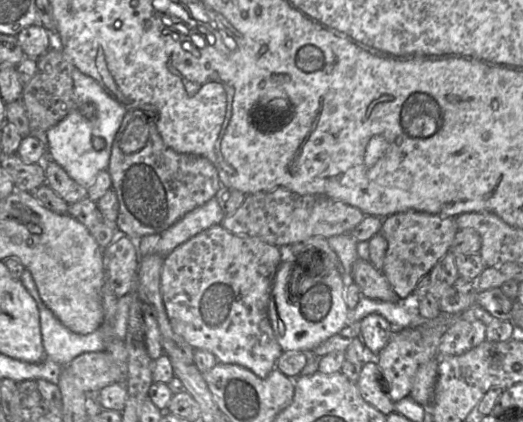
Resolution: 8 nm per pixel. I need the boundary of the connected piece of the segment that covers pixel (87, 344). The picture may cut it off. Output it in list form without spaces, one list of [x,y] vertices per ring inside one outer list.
[[[24,270],[20,281],[36,302],[39,311],[42,344],[49,359],[61,366],[68,366],[80,354],[104,351],[104,344],[98,329],[86,335],[77,334],[59,321],[41,300],[29,270]]]

